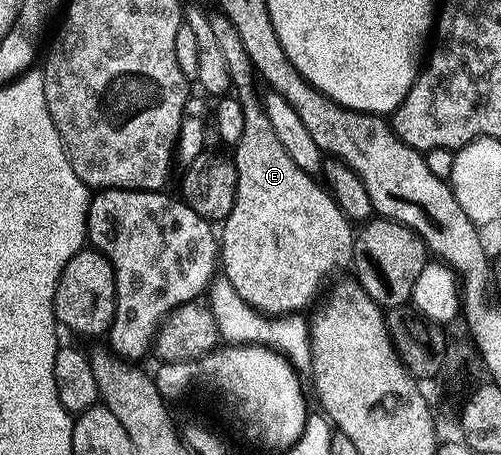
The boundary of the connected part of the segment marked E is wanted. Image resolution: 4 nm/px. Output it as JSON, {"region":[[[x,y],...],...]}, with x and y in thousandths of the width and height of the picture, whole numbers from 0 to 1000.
{"region":[[[449,35],[429,37],[423,62],[447,112],[447,125],[455,130],[455,158],[463,158],[467,178],[465,196],[487,229],[491,257],[487,299],[463,338],[477,409],[471,413],[469,455],[439,505],[439,585],[449,618],[471,633],[479,659],[487,659],[517,690],[595,695],[611,686],[603,681],[615,679],[619,670],[625,675],[637,662],[633,655],[643,626],[673,593],[705,578],[711,505],[687,466],[679,466],[671,440],[649,407],[629,385],[607,378],[599,360],[575,343],[567,316],[559,316],[559,299],[551,299],[551,281],[543,281],[543,264],[535,264],[531,253],[525,218],[507,209],[511,156],[487,105],[487,88],[479,88],[479,70],[471,70],[459,42]]]}

